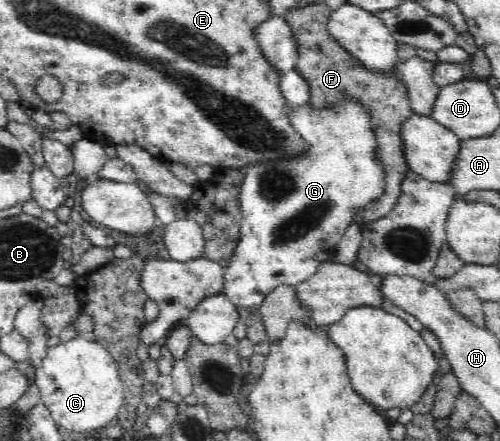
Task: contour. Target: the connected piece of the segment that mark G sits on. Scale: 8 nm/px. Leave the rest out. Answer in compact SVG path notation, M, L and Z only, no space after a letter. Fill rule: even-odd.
M347 103L338 110L307 111L305 107L290 112L295 131L311 146L311 152L299 160L254 164L243 168L244 179L240 190L242 222L239 240L231 260L224 268L223 293L238 307L255 309L265 296L279 284L295 286L315 274L318 266L327 261L332 248L353 223L352 212L375 200L383 188L383 171L375 159L375 136L369 128L369 113L359 103Z

